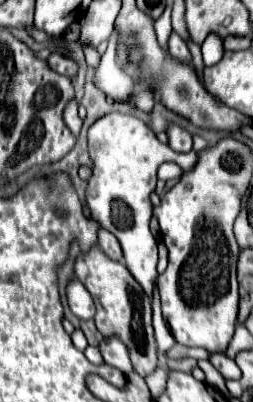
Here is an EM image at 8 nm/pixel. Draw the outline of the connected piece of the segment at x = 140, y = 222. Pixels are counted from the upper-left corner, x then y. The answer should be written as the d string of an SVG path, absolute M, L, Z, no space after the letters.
M111 112L99 118L89 128L89 154L93 160L93 176L87 182L87 204L91 214L105 230L117 236L123 248L125 266L133 278L141 284L147 296L153 300L157 288L157 242L149 230L151 200L149 194L155 190L157 168L163 162L177 162L185 172L195 166L197 152L187 154L173 152L167 144L161 144L153 130L139 118Z

